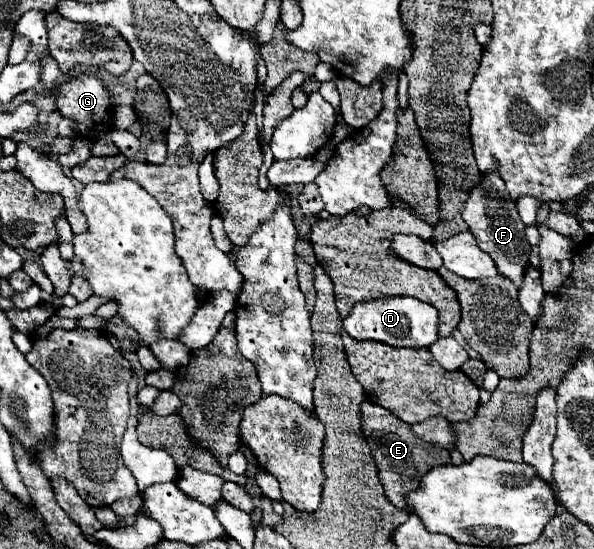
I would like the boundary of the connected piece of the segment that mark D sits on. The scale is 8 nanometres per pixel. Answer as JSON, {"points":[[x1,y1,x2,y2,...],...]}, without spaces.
{"points":[[410,296,358,302,350,316,344,318,344,330,356,340,378,340,390,346,430,348,438,340,438,310,432,304]]}

